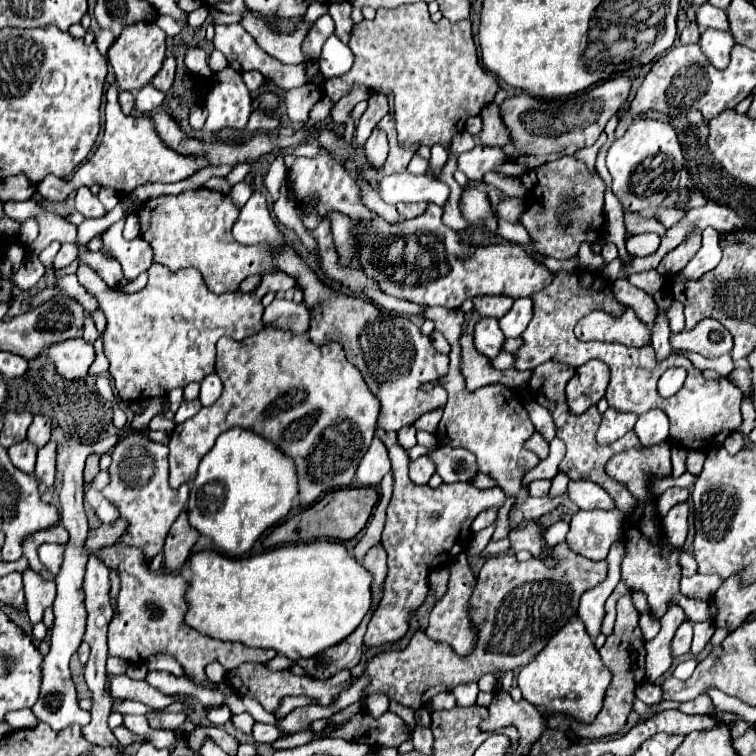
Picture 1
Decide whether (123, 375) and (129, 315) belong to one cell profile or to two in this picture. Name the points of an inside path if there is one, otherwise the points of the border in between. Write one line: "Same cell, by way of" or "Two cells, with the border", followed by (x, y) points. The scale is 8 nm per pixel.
Same cell, by way of (131, 362)

